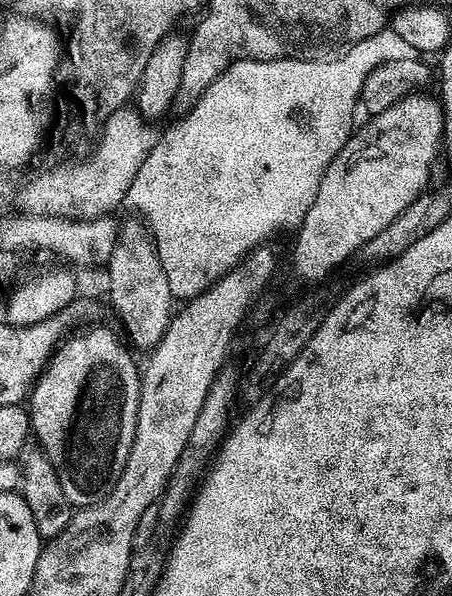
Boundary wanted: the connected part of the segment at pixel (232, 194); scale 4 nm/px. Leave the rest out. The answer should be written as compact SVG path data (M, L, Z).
M390 28L378 30L373 36L361 40L357 44L348 46L338 56L327 62L306 62L296 58L274 58L273 60L241 60L235 62L186 111L184 118L179 118L163 135L155 138L155 147L145 156L145 164L137 168L137 176L133 176L133 184L129 184L129 192L125 196L123 206L136 210L147 221L146 229L155 244L155 251L161 260L161 268L165 268L165 280L169 280L169 292L172 299L190 300L201 292L205 292L214 282L221 280L233 267L242 262L252 250L264 245L270 234L283 230L286 226L294 227L302 222L307 209L313 204L317 196L317 188L321 184L327 166L339 154L339 150L347 143L352 133L351 113L355 110L355 101L367 82L367 77L375 69L382 67L389 60L417 60L421 56L417 48L412 48L397 32Z

